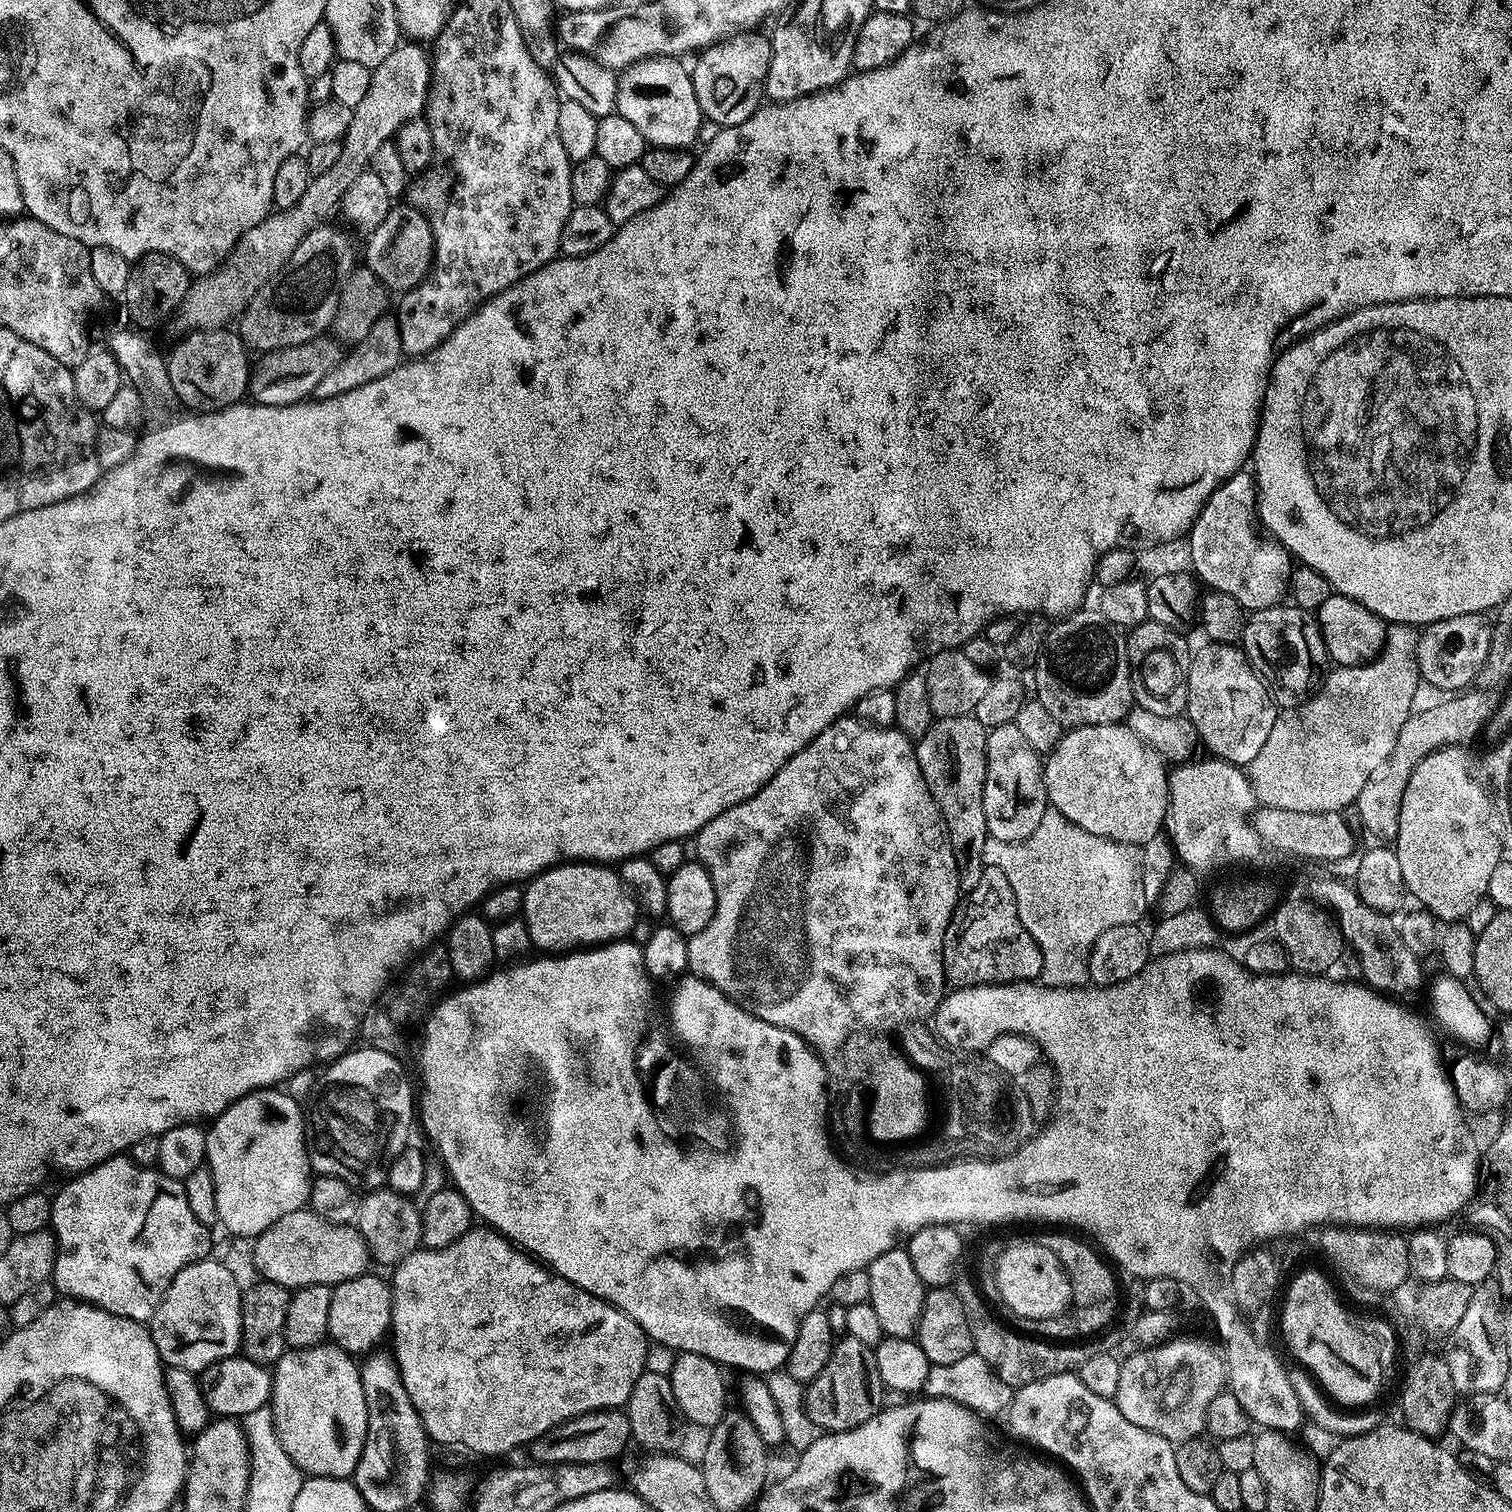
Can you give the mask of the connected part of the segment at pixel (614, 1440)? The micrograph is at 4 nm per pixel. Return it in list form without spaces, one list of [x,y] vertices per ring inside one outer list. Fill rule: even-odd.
[[[601,1410],[586,1412],[583,1416],[576,1416],[565,1424],[559,1424],[557,1428],[551,1428],[527,1445],[526,1453],[528,1452],[527,1459],[534,1464],[608,1464],[615,1456],[623,1454],[627,1444],[632,1443],[627,1411]]]

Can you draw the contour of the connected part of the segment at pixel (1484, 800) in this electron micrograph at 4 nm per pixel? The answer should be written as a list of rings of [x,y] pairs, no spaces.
[[[1460,746],[1438,748],[1424,761],[1418,762],[1416,769],[1410,774],[1402,797],[1394,839],[1394,849],[1402,868],[1405,889],[1417,895],[1424,907],[1440,922],[1463,921],[1470,914],[1470,910],[1474,910],[1474,906],[1478,906],[1478,902],[1487,897],[1492,871],[1506,856],[1504,824],[1496,813],[1498,805],[1491,801],[1492,795],[1488,793],[1487,787],[1483,783],[1479,784],[1480,780],[1473,772],[1473,761],[1468,761],[1464,750]]]

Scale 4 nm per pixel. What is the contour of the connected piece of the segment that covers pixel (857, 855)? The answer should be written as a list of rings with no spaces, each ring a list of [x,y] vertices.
[[[845,714],[832,723],[829,728],[822,730],[822,734],[815,736],[798,754],[794,754],[794,758],[790,758],[790,762],[786,762],[786,766],[782,766],[782,770],[778,770],[778,774],[774,774],[774,778],[770,778],[770,782],[762,785],[758,790],[758,794],[754,794],[734,806],[724,808],[722,814],[718,814],[718,818],[710,818],[710,822],[706,822],[706,826],[702,826],[700,831],[696,833],[694,843],[696,843],[695,859],[703,864],[704,869],[710,874],[710,882],[714,882],[716,905],[714,906],[714,918],[710,918],[710,922],[706,925],[706,930],[698,930],[698,934],[687,937],[687,971],[691,975],[710,982],[718,990],[722,990],[722,994],[726,994],[726,998],[730,998],[735,1004],[742,1006],[742,1010],[762,1018],[762,1022],[770,1022],[774,1026],[782,1026],[786,1030],[801,1036],[816,1051],[817,1056],[823,1060],[824,1067],[829,1073],[833,1074],[837,1068],[840,1068],[840,1040],[844,1040],[844,1036],[848,1036],[848,1032],[852,1032],[852,1028],[888,1028],[888,1024],[896,1024],[896,1020],[908,1020],[908,1016],[918,1016],[928,1020],[929,1018],[926,1017],[924,1012],[927,1012],[930,1016],[935,1013],[936,1007],[940,1005],[940,1001],[946,995],[946,981],[944,979],[946,926],[950,926],[950,918],[960,902],[962,893],[960,891],[960,871],[948,841],[948,829],[944,827],[942,814],[938,810],[938,806],[922,778],[922,770],[918,766],[916,745],[913,737],[908,736],[895,726],[868,724],[855,715]]]

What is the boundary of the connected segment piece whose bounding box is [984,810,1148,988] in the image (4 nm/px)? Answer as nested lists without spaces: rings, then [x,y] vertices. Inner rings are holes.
[[[1055,810],[1042,814],[1042,822],[1038,822],[1038,826],[1034,826],[1034,834],[1030,834],[1025,840],[1002,842],[1001,840],[988,839],[984,847],[985,865],[1002,870],[1002,874],[1006,874],[1006,882],[1010,882],[1010,890],[1014,890],[1014,902],[1018,906],[1018,918],[1022,918],[1022,926],[1026,926],[1026,930],[1030,930],[1034,942],[1040,947],[1042,962],[1044,963],[1042,980],[1048,987],[1079,988],[1087,985],[1090,980],[1088,976],[1088,959],[1092,954],[1092,947],[1098,942],[1098,938],[1102,934],[1106,934],[1106,930],[1110,930],[1114,926],[1140,924],[1143,921],[1143,916],[1148,912],[1148,892],[1144,889],[1146,879],[1141,868],[1141,849],[1139,844],[1119,844],[1113,840],[1102,838],[1098,834],[1090,834],[1090,830],[1082,830],[1082,826],[1070,822],[1061,812]]]

